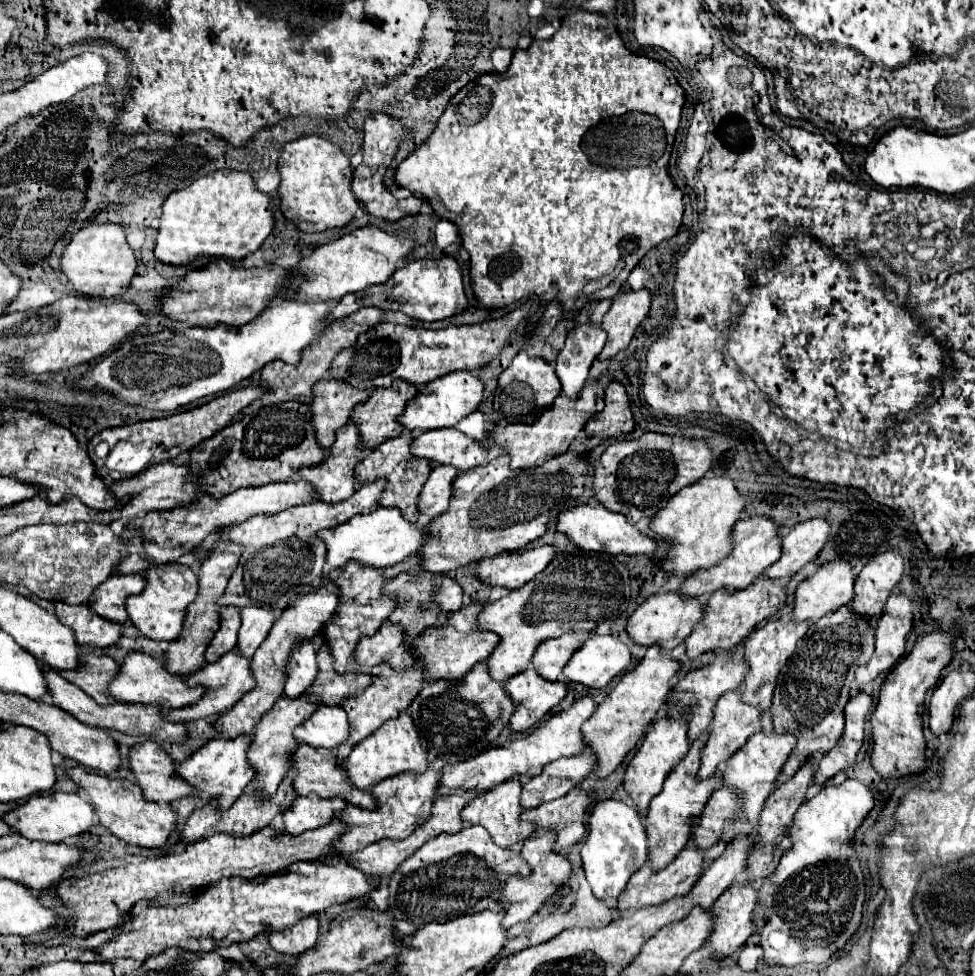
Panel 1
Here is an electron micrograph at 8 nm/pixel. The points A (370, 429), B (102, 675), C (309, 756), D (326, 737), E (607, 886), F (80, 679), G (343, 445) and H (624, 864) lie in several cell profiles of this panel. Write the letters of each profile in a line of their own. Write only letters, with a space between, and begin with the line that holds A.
A
B F
C
D
E H
G

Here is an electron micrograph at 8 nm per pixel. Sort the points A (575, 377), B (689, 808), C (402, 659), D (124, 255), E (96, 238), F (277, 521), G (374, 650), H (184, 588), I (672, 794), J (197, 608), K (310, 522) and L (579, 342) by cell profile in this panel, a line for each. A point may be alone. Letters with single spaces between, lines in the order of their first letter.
A L
B I
C G
D E
F K
H
J

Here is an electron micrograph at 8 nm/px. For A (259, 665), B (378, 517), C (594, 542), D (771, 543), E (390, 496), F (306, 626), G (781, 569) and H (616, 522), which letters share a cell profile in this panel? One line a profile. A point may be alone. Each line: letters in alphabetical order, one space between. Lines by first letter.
A F
B
C H
D
E
G

